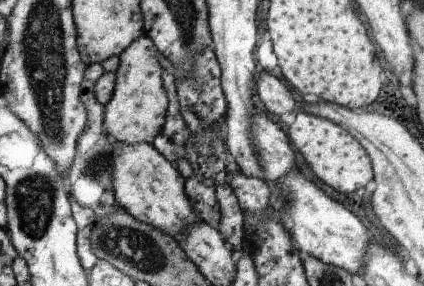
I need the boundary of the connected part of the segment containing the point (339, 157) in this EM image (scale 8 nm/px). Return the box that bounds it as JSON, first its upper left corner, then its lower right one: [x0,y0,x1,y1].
[288,110,373,193]

